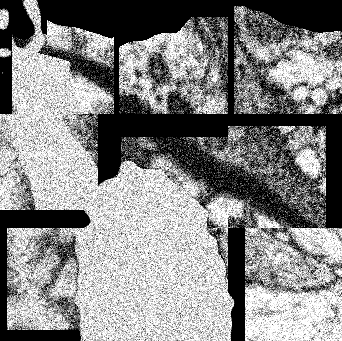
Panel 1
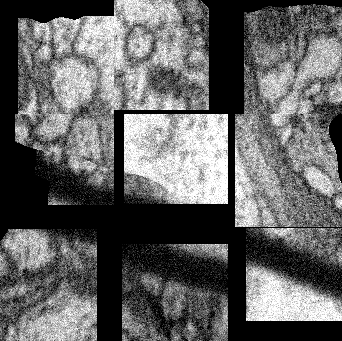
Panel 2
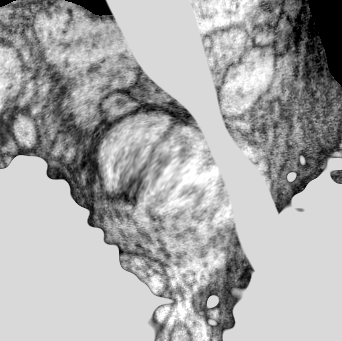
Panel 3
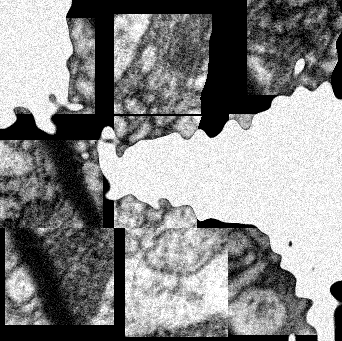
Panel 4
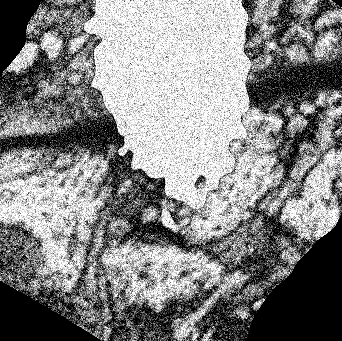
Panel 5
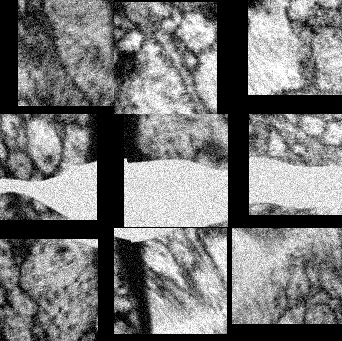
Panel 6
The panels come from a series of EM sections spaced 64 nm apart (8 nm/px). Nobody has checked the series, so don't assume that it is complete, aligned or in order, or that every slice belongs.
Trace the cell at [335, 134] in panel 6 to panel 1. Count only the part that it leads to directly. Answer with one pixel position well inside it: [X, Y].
[311, 167]

